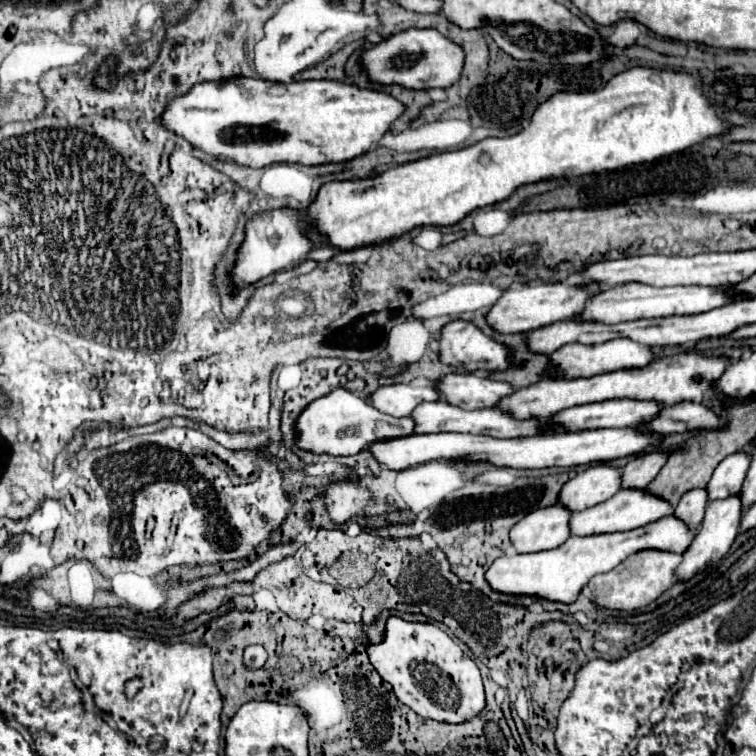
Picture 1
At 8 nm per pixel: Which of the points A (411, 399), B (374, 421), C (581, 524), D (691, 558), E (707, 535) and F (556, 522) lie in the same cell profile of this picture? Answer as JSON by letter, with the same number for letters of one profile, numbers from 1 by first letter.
{"A":1,"B":2,"C":3,"D":4,"E":4,"F":5}

